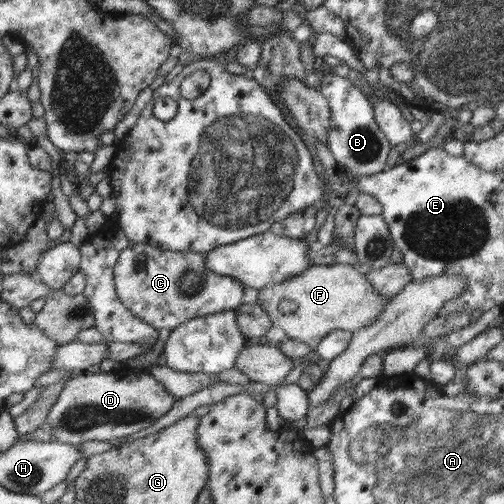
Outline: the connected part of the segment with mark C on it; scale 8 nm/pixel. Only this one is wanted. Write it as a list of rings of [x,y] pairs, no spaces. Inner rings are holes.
[[[130,243],[120,252],[113,268],[113,279],[120,302],[134,313],[134,316],[158,330],[172,330],[190,319],[236,309],[242,303],[245,289],[239,280],[210,270],[205,263],[205,253],[176,252],[142,243]]]

